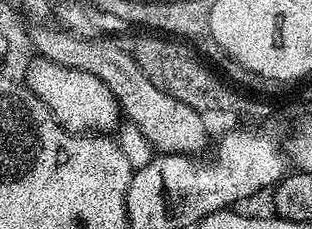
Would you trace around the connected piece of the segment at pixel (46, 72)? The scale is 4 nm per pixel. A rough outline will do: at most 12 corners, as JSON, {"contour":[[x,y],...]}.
{"contour":[[33,57],[23,82],[66,131],[109,133],[123,112],[86,71]]}

